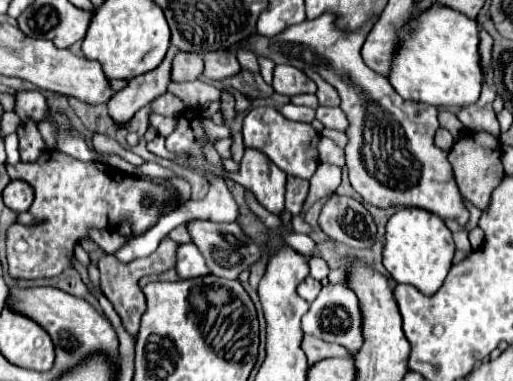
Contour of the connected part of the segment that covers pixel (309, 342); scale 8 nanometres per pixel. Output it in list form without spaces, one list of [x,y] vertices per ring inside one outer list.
[[[304,335],[302,347],[304,347],[304,353],[306,353],[310,365],[314,365],[326,357],[352,357],[352,353],[346,347],[342,347],[338,343],[326,343],[326,341],[320,341],[310,335]]]

